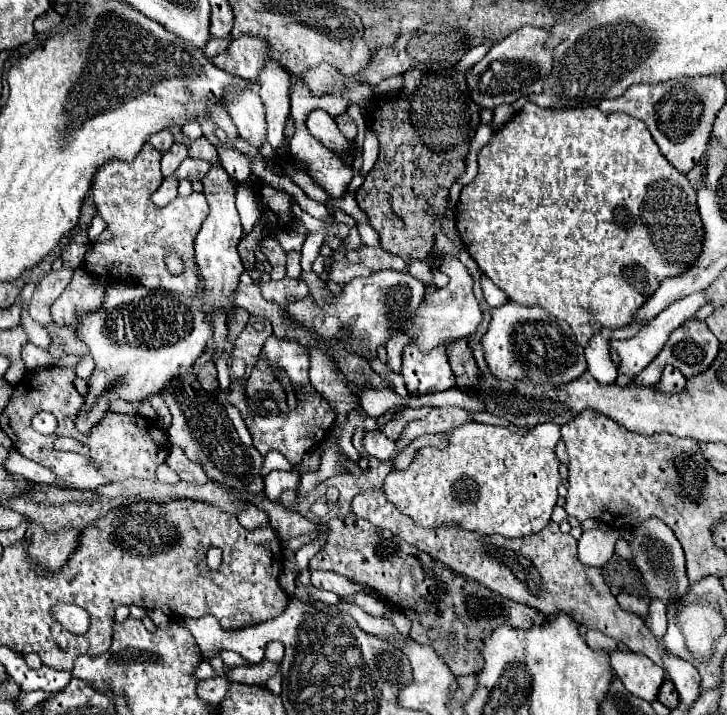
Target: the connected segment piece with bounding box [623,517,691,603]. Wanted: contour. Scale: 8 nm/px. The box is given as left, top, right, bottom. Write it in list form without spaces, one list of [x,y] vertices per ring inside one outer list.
[[[647,519],[647,523],[641,523],[633,531],[623,535],[631,549],[633,549],[633,561],[643,573],[643,583],[649,591],[649,597],[659,597],[665,603],[673,599],[681,599],[689,589],[689,579],[685,575],[685,553],[681,543],[677,541],[675,533],[659,519]]]

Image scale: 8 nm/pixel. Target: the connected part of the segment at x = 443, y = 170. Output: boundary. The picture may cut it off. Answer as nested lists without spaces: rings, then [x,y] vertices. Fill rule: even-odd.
[[[411,69],[403,75],[403,89],[399,93],[389,95],[389,99],[371,99],[365,111],[369,111],[369,115],[365,117],[367,127],[379,139],[379,157],[357,191],[357,203],[369,215],[371,227],[379,233],[381,247],[385,251],[403,257],[407,263],[411,259],[421,261],[433,251],[437,231],[443,229],[447,235],[457,235],[455,229],[449,229],[443,213],[447,209],[449,187],[465,171],[469,143],[481,123],[481,107],[471,99],[471,95],[467,95],[467,71]]]

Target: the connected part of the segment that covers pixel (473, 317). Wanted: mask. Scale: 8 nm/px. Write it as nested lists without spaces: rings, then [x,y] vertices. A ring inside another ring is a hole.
[[[453,259],[453,261],[443,261],[439,269],[445,275],[449,275],[449,285],[435,291],[431,297],[427,297],[419,305],[417,313],[405,325],[405,331],[411,331],[417,335],[413,343],[423,351],[431,351],[433,347],[437,347],[439,343],[445,343],[447,339],[457,339],[457,337],[467,339],[483,323],[483,311],[479,301],[473,295],[473,277],[469,275],[467,267],[459,259]]]

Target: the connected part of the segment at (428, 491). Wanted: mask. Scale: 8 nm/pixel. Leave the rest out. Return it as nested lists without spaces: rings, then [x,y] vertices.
[[[465,423],[463,427],[455,427],[449,431],[447,435],[447,447],[445,449],[437,449],[437,447],[421,447],[417,451],[417,455],[413,457],[411,465],[407,469],[391,469],[391,473],[385,477],[385,485],[383,485],[383,491],[385,491],[385,497],[405,515],[409,515],[417,525],[421,527],[437,527],[441,523],[453,523],[453,525],[461,525],[469,531],[479,531],[479,533],[485,533],[485,535],[493,535],[493,533],[499,533],[503,537],[525,537],[527,533],[537,533],[541,531],[549,521],[551,521],[551,513],[553,513],[553,507],[557,503],[557,489],[561,485],[561,475],[559,475],[559,459],[555,455],[555,447],[561,439],[561,433],[559,433],[559,425],[555,423],[543,423],[543,425],[537,425],[533,429],[529,429],[527,433],[515,433],[515,431],[509,431],[507,427],[495,427],[495,425],[483,425],[483,423]]]

